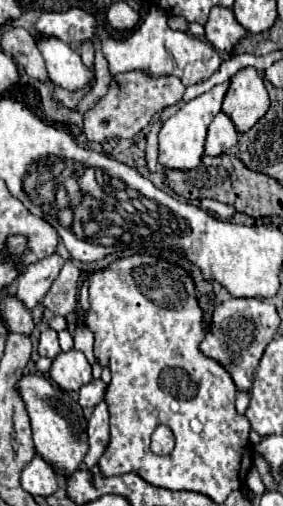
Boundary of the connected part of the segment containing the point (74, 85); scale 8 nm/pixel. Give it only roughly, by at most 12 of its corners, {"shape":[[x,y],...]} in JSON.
{"shape":[[38,39],[48,75],[66,91],[92,85],[94,71],[64,41]]}

